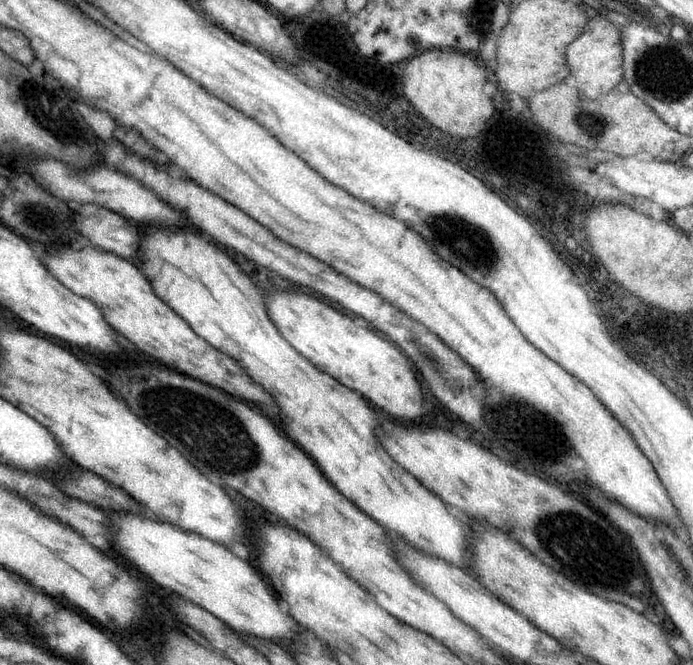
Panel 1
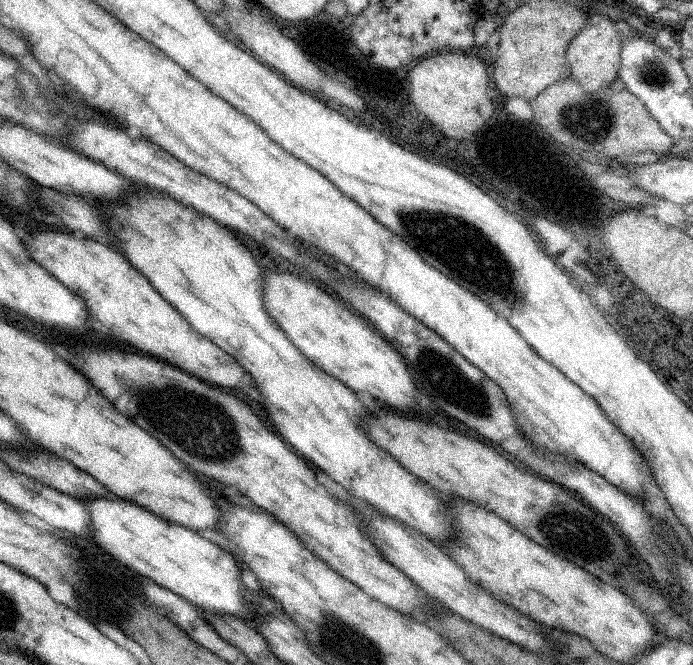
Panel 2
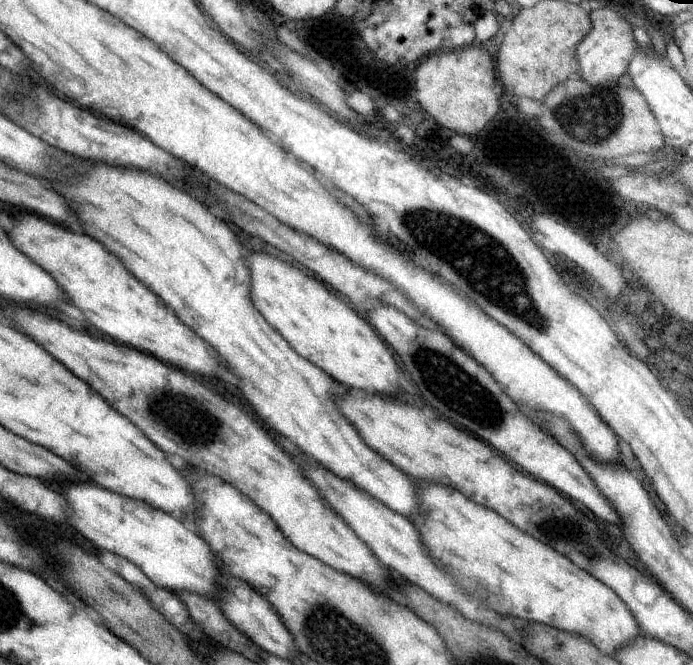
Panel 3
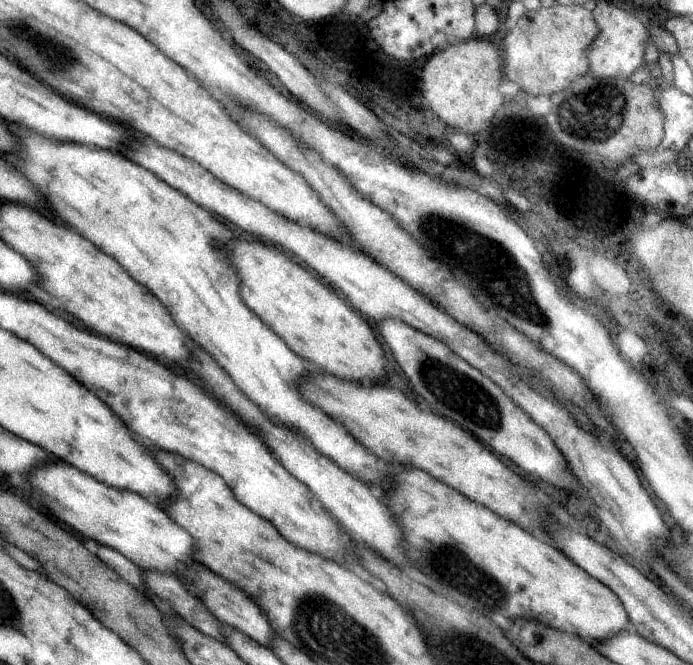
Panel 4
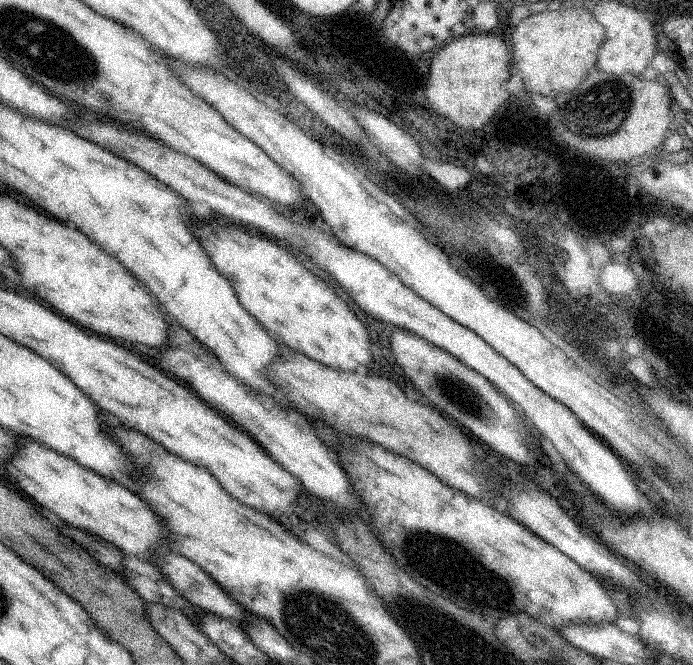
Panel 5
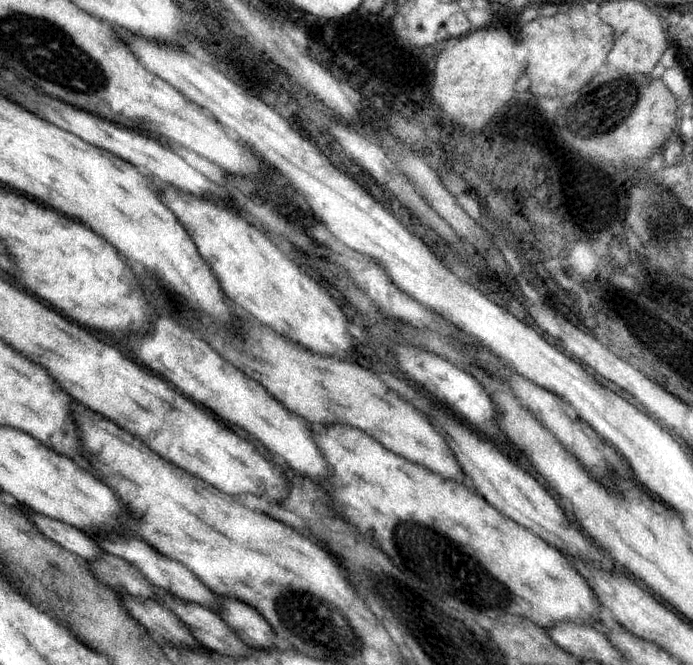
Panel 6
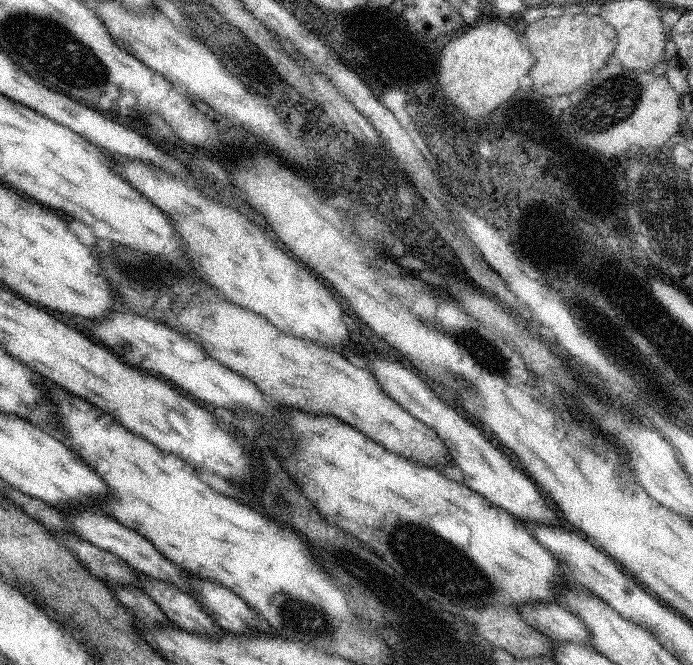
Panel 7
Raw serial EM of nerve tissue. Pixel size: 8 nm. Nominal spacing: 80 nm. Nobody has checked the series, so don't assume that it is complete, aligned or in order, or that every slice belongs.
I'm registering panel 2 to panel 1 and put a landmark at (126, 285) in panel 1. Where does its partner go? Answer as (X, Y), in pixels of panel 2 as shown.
(127, 281)

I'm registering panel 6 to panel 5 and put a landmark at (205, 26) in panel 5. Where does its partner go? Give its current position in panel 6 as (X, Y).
(202, 31)

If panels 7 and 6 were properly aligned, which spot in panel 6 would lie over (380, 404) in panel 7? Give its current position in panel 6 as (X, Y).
(376, 401)

